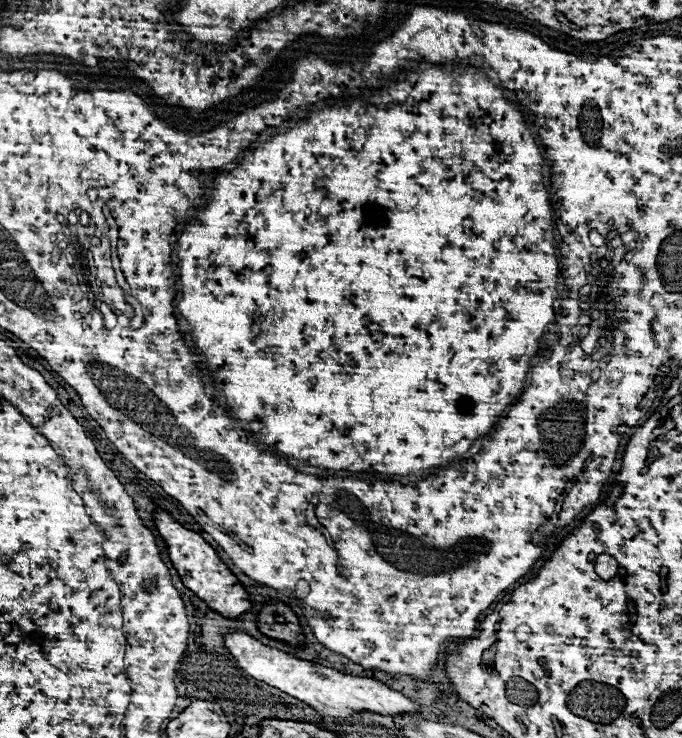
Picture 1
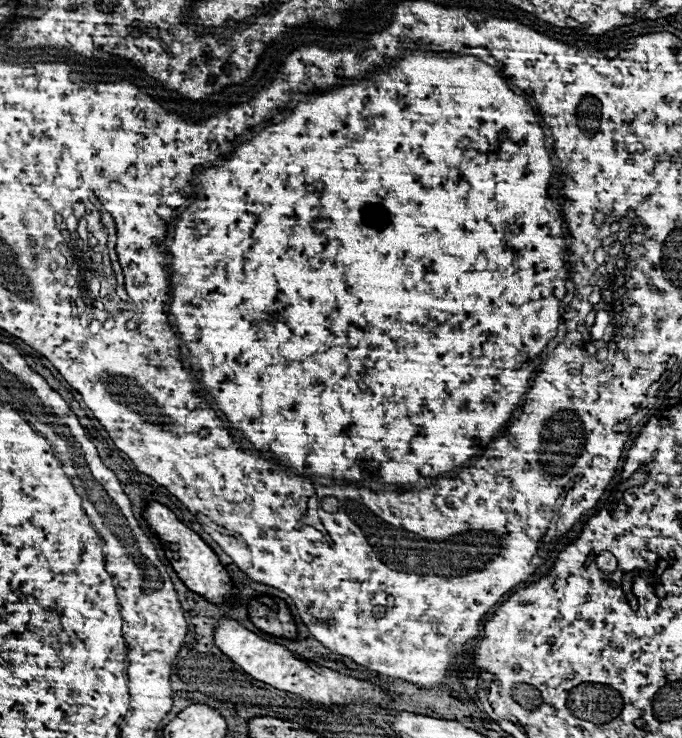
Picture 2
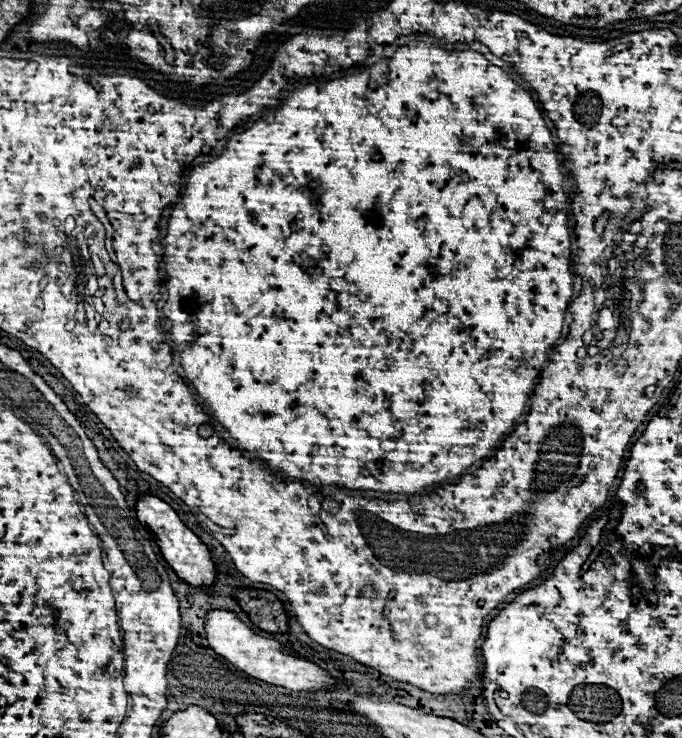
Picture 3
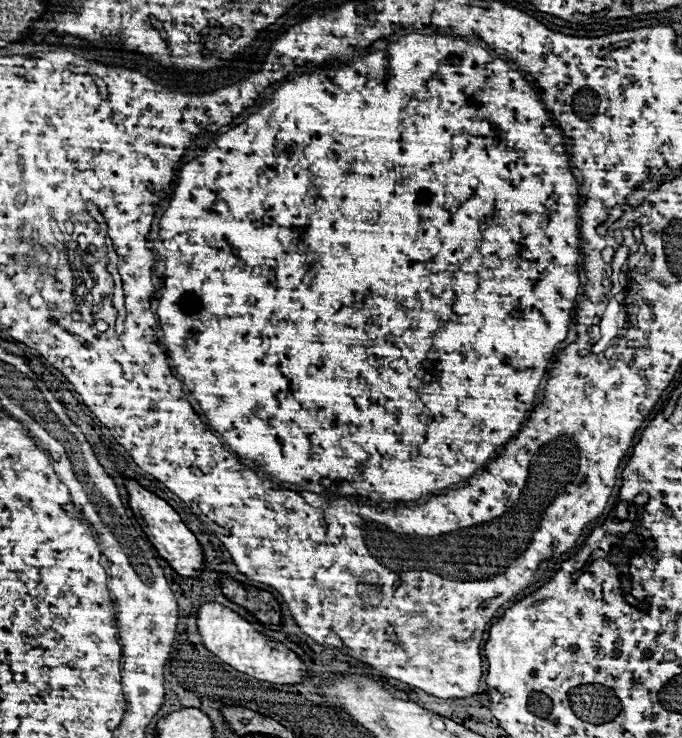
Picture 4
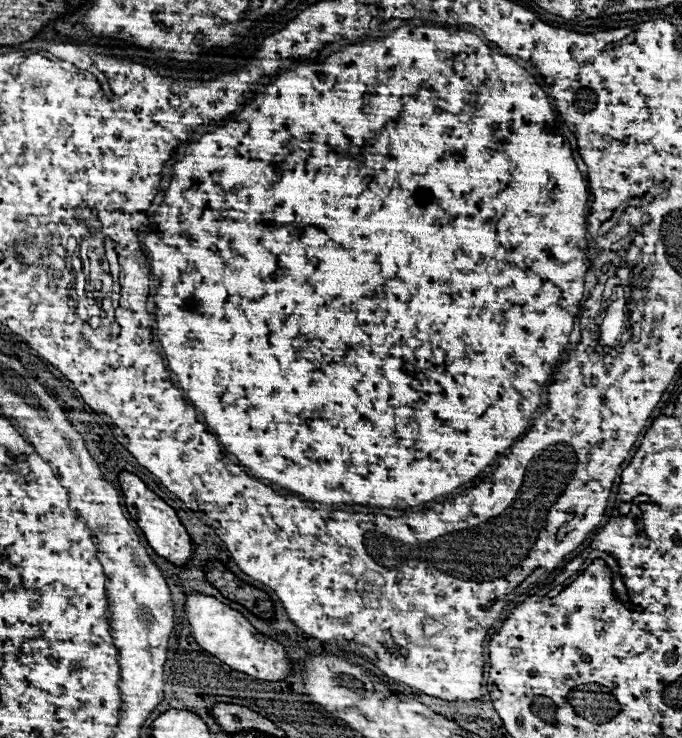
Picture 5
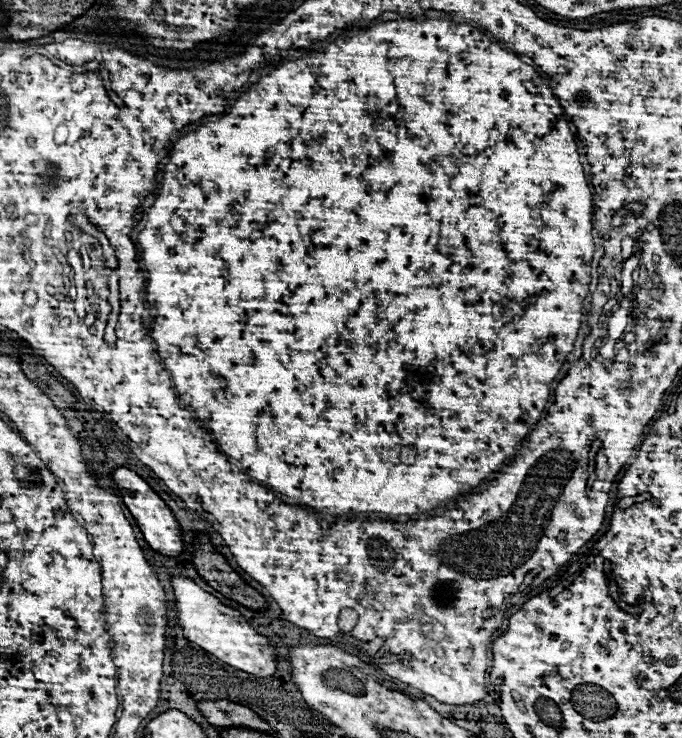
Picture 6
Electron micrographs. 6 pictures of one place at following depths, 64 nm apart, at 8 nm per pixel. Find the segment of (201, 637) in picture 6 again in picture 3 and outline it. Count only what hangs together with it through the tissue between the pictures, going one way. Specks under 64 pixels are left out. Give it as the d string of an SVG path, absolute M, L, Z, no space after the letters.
M210 610L206 614L204 630L206 630L208 644L216 654L220 654L224 660L228 660L230 664L234 664L242 672L246 672L246 674L250 674L262 682L268 682L274 686L284 686L288 690L332 690L340 684L326 670L300 658L296 652L288 650L280 642L258 636L242 620L238 620L234 612Z

